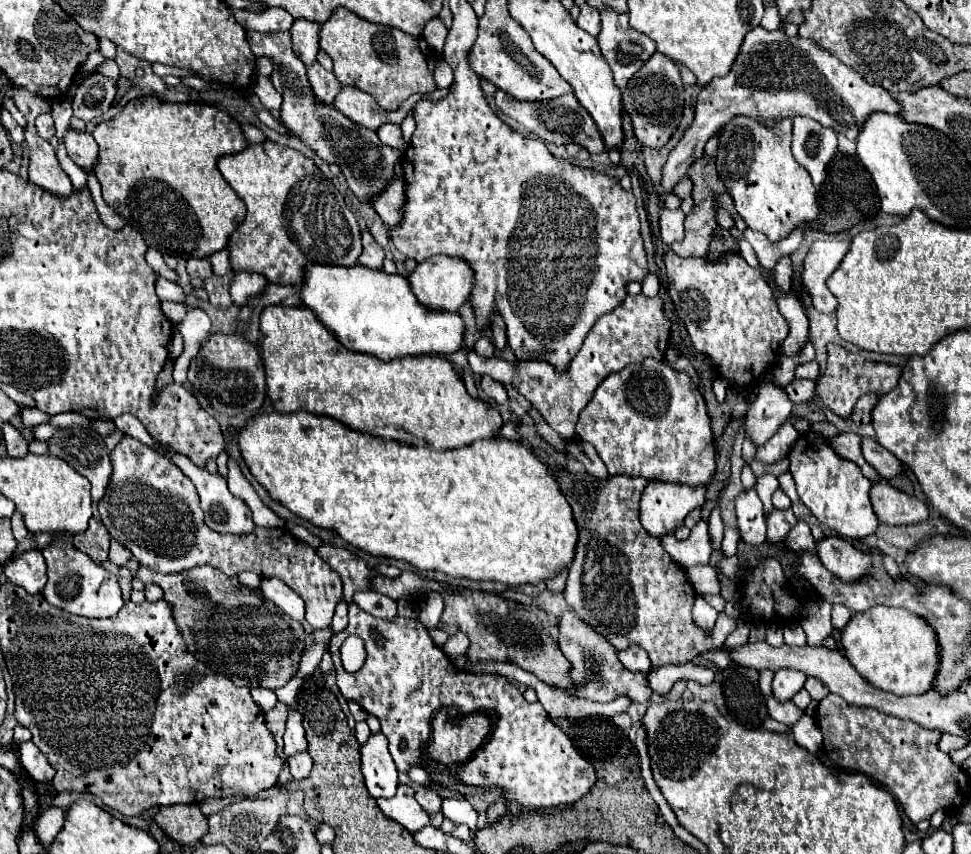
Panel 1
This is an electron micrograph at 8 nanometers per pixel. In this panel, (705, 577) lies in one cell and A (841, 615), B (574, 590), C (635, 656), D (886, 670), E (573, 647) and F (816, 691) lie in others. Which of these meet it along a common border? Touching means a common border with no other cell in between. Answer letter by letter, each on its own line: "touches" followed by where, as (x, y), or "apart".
A: apart
B: touches (690, 583)
C: apart
D: apart
E: apart
F: apart

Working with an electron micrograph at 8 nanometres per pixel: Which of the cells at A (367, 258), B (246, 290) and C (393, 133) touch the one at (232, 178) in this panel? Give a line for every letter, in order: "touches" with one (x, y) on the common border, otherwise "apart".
A: touches (362, 248)
B: touches (254, 272)
C: apart

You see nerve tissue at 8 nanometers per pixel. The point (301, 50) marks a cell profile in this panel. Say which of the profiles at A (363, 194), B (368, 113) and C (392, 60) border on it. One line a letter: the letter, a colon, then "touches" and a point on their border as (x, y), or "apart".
A: touches (294, 51)
B: apart
C: touches (318, 35)

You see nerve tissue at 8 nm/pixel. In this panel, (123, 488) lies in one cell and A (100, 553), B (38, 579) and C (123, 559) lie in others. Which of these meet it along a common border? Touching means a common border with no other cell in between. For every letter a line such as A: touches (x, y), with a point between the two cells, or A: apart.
A: touches (107, 529)
B: apart
C: touches (127, 549)

